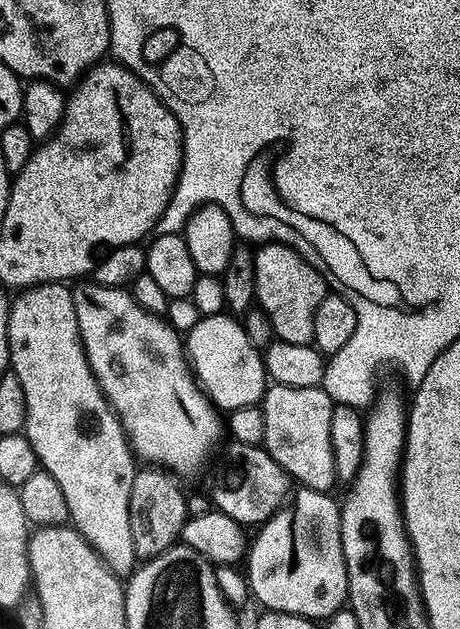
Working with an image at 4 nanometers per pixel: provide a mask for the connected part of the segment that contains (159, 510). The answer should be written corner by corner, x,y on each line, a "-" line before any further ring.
140,467
134,475
134,483
130,487
130,525
134,531
134,551
137,558
157,557
172,548
180,541
180,532
187,523
187,499
185,490
180,490
181,482
171,472
161,467

